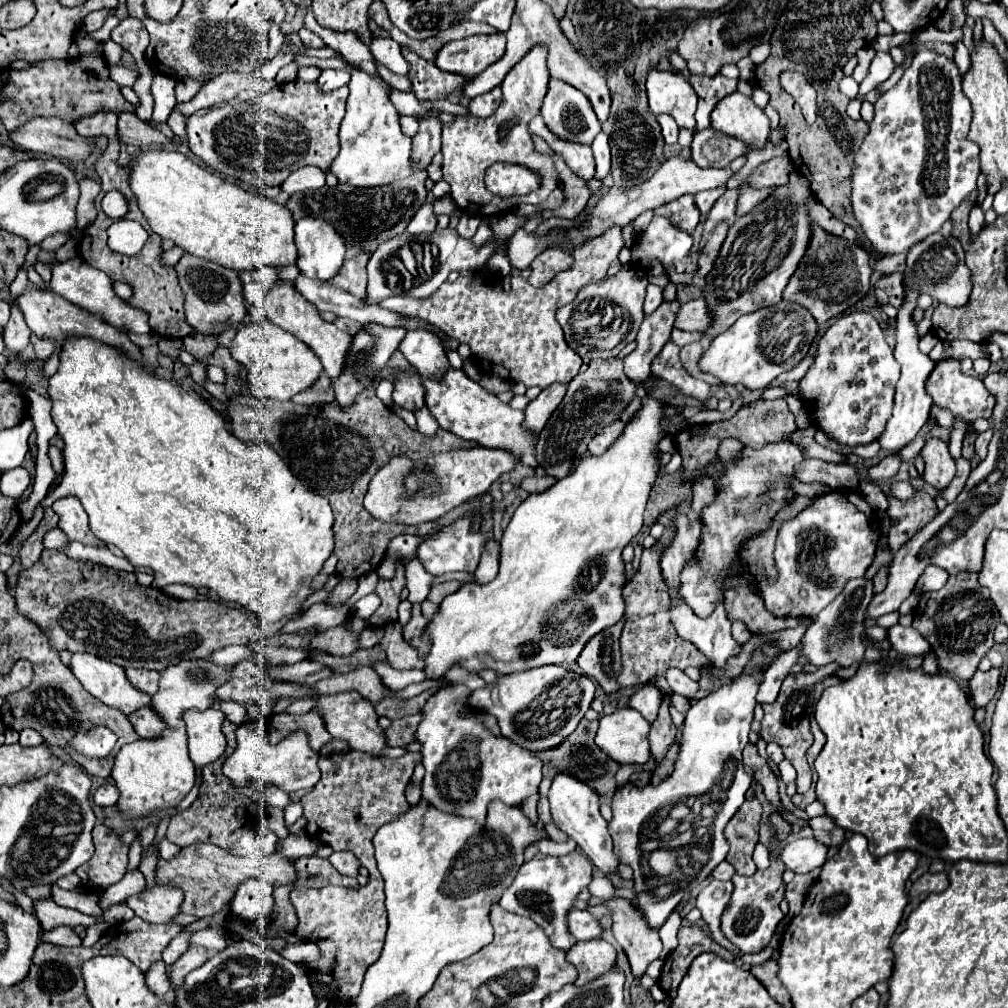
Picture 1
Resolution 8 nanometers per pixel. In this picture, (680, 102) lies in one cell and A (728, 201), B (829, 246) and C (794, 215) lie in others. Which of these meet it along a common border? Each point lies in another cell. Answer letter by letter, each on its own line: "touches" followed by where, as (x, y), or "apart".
A: apart
B: apart
C: apart

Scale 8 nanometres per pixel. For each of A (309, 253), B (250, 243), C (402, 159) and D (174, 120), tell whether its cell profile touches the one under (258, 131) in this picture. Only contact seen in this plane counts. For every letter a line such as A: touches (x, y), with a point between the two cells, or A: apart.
A: apart
B: touches (224, 176)
C: touches (339, 128)
D: touches (185, 129)

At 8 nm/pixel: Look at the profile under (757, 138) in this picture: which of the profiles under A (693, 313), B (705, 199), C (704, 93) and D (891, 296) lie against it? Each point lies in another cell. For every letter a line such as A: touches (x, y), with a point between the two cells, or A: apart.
A: apart
B: apart
C: touches (716, 104)
D: apart

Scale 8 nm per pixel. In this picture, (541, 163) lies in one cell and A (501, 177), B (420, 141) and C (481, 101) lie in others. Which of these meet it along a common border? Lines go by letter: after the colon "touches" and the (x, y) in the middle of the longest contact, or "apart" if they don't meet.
A: touches (513, 195)
B: touches (441, 137)
C: touches (496, 108)

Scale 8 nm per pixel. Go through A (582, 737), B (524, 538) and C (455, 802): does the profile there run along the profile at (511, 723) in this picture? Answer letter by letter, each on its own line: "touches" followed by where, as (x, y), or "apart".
A: touches (562, 742)
B: touches (532, 667)
C: touches (516, 744)

